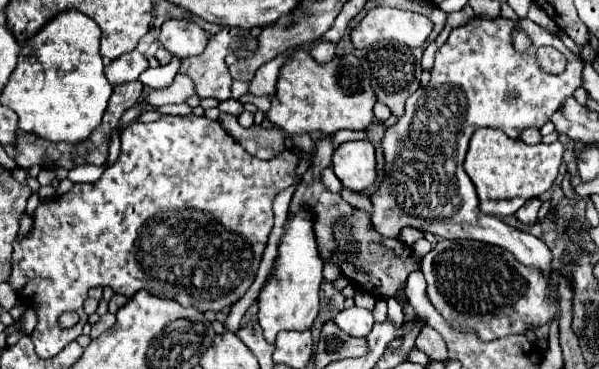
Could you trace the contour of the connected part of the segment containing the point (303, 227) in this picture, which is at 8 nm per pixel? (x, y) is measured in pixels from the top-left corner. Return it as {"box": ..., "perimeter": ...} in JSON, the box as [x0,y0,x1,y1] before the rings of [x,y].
{"box":[258,206,324,344],"perimeter":[[[302,206],[296,212],[288,212],[284,222],[284,232],[278,240],[278,256],[274,260],[272,276],[268,276],[266,286],[258,298],[258,322],[264,330],[264,338],[274,344],[280,330],[306,330],[312,326],[318,314],[318,290],[322,284],[324,262],[316,248],[314,236],[314,214],[310,208]]]}

